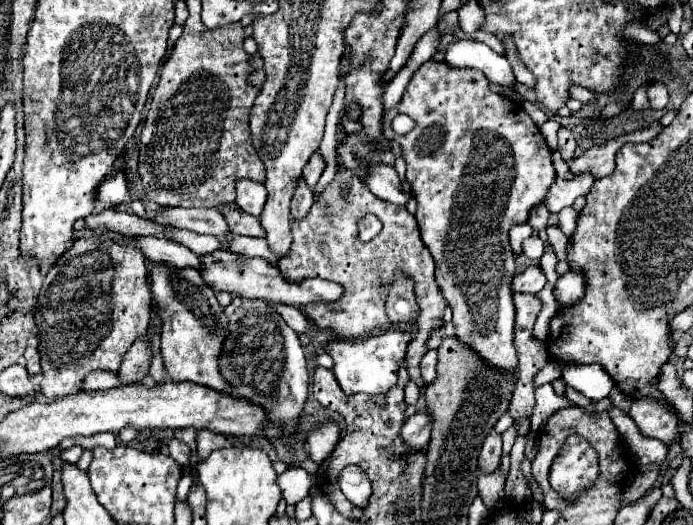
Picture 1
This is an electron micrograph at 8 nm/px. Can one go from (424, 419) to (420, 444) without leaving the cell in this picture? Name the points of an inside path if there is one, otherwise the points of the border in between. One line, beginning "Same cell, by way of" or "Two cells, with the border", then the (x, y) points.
Same cell, by way of (406, 434)

